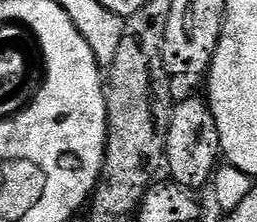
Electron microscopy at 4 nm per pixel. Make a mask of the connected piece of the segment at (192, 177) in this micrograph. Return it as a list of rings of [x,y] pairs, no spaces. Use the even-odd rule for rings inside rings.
[[[202,95],[187,96],[171,109],[165,168],[176,184],[192,190],[200,190],[212,183],[216,168],[221,164],[221,149],[217,122],[211,113],[211,105]]]

